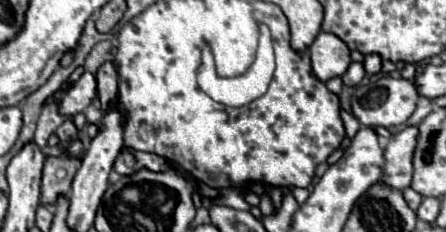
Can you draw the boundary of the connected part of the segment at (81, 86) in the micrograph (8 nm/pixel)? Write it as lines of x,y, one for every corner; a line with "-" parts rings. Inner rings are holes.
85,71
77,83
71,85
71,89
61,97
59,101
59,113
65,117
73,117
81,113
87,105
93,103
97,97
97,83
93,73

